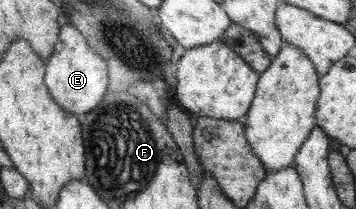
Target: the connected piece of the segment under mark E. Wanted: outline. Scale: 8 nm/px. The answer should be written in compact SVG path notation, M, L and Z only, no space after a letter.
M72 23L62 25L54 51L45 62L44 83L52 99L64 111L76 116L83 115L96 108L104 98L108 82L108 61L88 45L86 37Z

